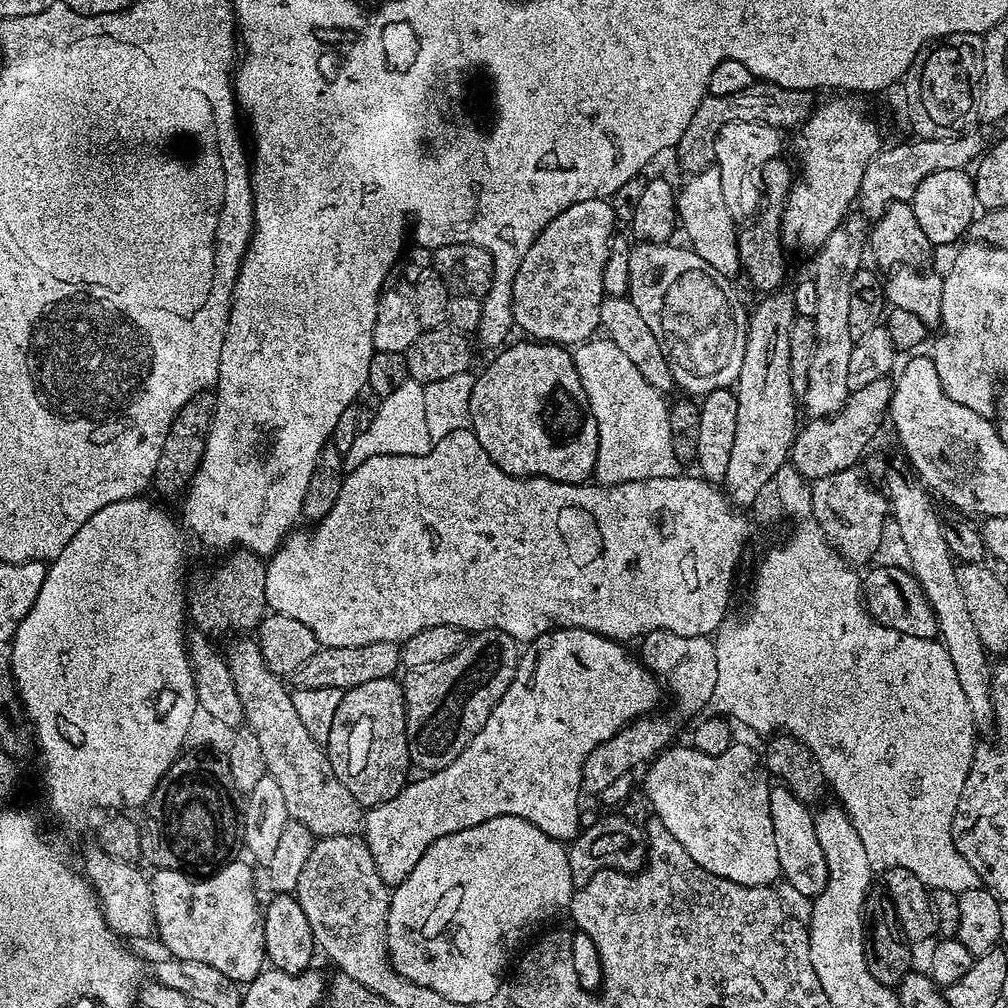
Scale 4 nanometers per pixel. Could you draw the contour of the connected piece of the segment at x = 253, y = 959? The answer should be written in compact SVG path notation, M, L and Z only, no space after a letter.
M233 858L203 878L165 868L150 876L155 935L164 943L164 952L214 966L240 986L247 986L266 967L262 900L256 897L256 876L248 864Z

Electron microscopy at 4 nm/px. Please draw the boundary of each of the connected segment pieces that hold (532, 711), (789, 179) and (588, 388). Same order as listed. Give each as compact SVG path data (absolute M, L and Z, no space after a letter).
M557 628L556 631L542 634L536 640L531 641L523 649L520 665L516 667L516 677L514 682L510 682L510 690L506 690L506 694L502 694L498 706L494 706L490 718L486 718L486 726L482 726L482 730L478 730L478 734L474 734L474 738L468 743L466 750L462 750L462 754L458 754L458 758L454 758L454 762L450 762L450 766L440 768L437 772L429 772L422 782L415 782L414 785L405 784L404 789L398 795L390 798L390 802L375 804L373 808L364 812L362 839L368 845L370 854L374 858L374 866L378 866L378 874L382 878L382 882L389 886L402 883L410 874L410 870L414 870L414 866L418 866L418 858L422 858L425 850L438 838L446 838L446 834L458 834L458 830L470 830L470 826L490 822L490 818L498 818L499 816L522 818L526 822L538 826L538 830L542 830L542 834L561 842L575 840L576 833L582 828L582 823L580 824L580 796L582 797L580 771L584 765L584 758L590 754L590 750L594 750L594 746L598 746L614 734L618 734L618 730L623 728L625 724L630 724L633 720L649 713L653 709L651 707L656 702L658 692L662 690L656 677L644 667L633 653L632 657L624 648L627 647L623 643L599 636L585 628Z
M777 158L770 161L764 167L762 173L762 207L759 209L758 215L751 221L752 224L748 229L741 231L738 236L740 246L740 262L742 265L743 275L748 275L748 280L754 287L760 291L760 294L771 294L781 287L780 284L784 280L784 275L788 272L788 264L784 261L785 245L782 243L782 213L784 210L784 201L788 198L788 191L792 189L794 179L794 168L784 161L784 158Z
M593 338L575 345L572 361L576 363L588 409L596 419L595 483L611 486L681 475L682 461L674 454L670 438L669 405L664 404L665 397L638 374L638 366L607 338Z

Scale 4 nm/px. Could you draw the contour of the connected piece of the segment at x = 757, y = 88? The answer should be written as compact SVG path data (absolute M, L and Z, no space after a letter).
M754 82L738 94L707 95L698 106L698 110L694 110L694 118L690 118L690 126L686 126L686 134L682 134L679 144L674 149L674 155L680 159L681 166L686 170L685 173L701 172L713 163L712 147L718 138L718 130L722 130L722 126L741 120L742 122L758 122L781 130L787 130L787 128L796 130L817 107L818 101L814 97L812 92L783 88L777 84L763 82Z

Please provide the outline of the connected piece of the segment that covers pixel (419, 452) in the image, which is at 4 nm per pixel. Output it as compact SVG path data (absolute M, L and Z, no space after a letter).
M414 379L402 382L398 389L381 399L379 409L372 414L372 419L354 438L350 450L343 454L345 471L357 469L369 458L382 456L422 457L432 449L434 441L428 434L425 421L424 387Z

